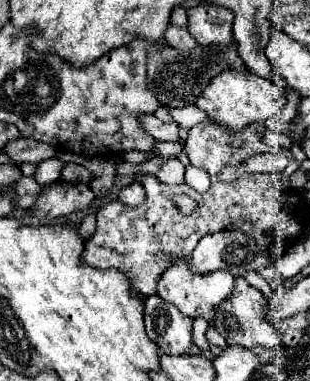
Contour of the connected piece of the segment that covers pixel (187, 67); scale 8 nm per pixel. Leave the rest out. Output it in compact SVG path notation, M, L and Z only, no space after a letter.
M235 41L231 45L209 45L187 53L179 53L179 49L171 49L169 45L155 45L147 51L147 87L165 107L187 107L193 105L195 99L203 93L207 83L225 69L241 69L245 67L243 59L237 53Z

